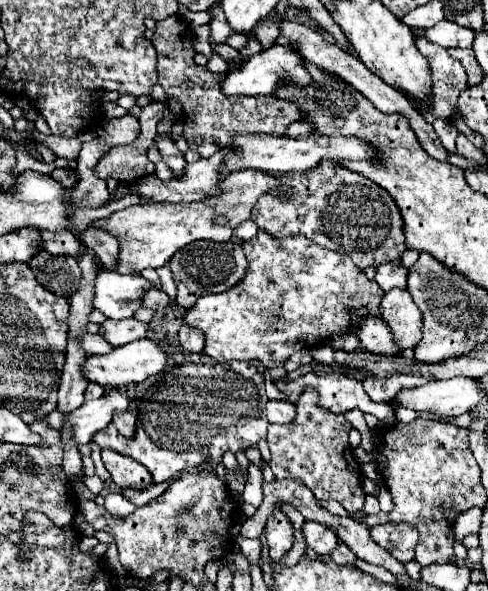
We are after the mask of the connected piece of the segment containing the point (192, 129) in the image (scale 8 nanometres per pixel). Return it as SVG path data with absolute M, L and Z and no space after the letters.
M171 16L167 20L157 22L157 28L151 38L155 50L157 50L157 76L159 86L163 86L167 98L179 100L183 106L181 120L185 124L183 138L187 140L189 148L199 152L201 158L209 158L219 148L231 146L237 136L249 136L249 134L279 134L283 136L289 128L289 124L299 122L303 112L297 108L297 104L281 100L277 96L227 96L221 90L223 78L227 74L213 74L205 66L195 64L195 48L193 48L193 36L187 24L179 16Z

